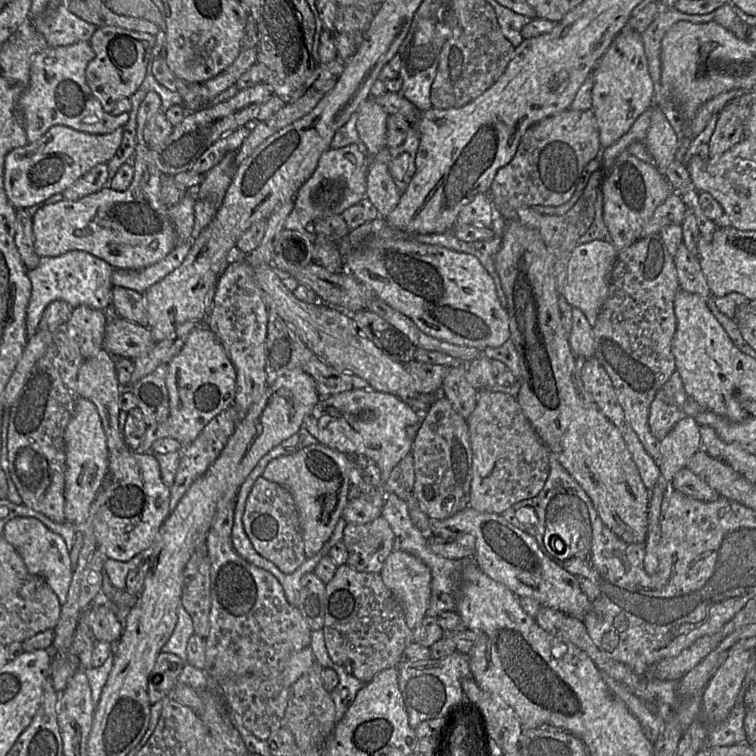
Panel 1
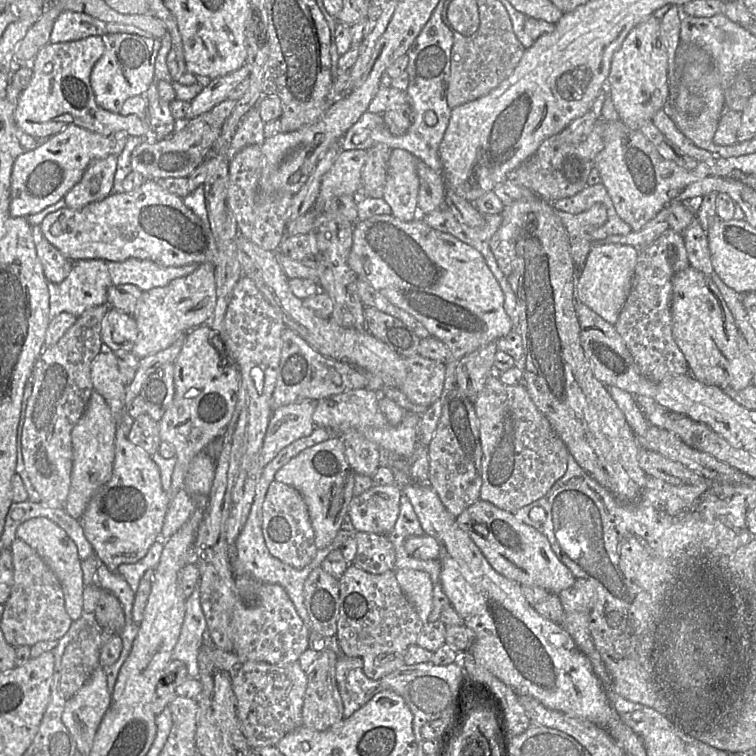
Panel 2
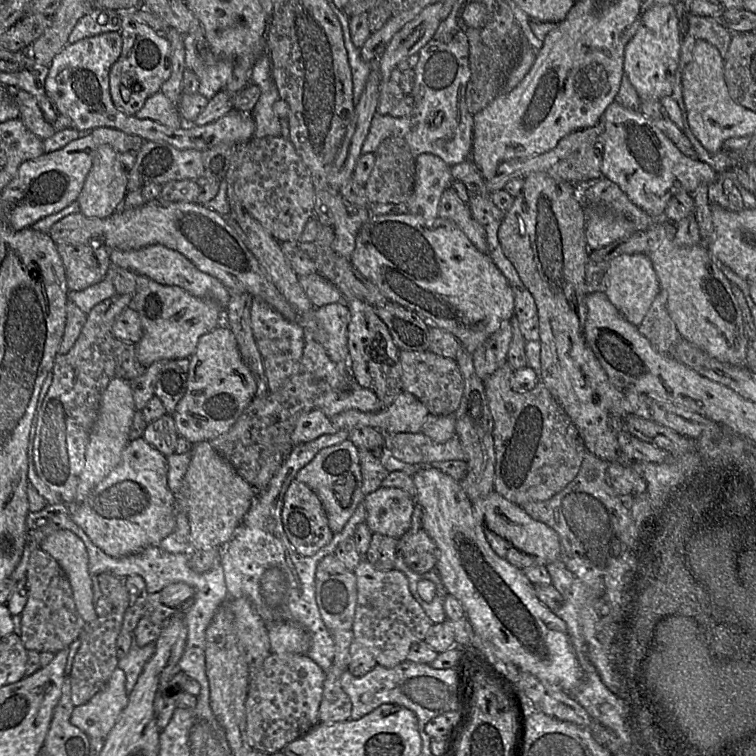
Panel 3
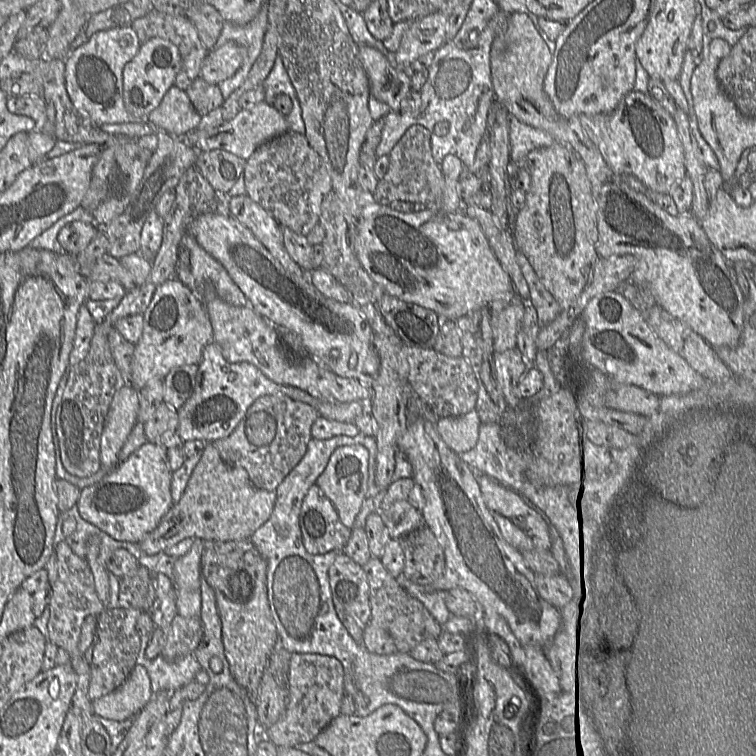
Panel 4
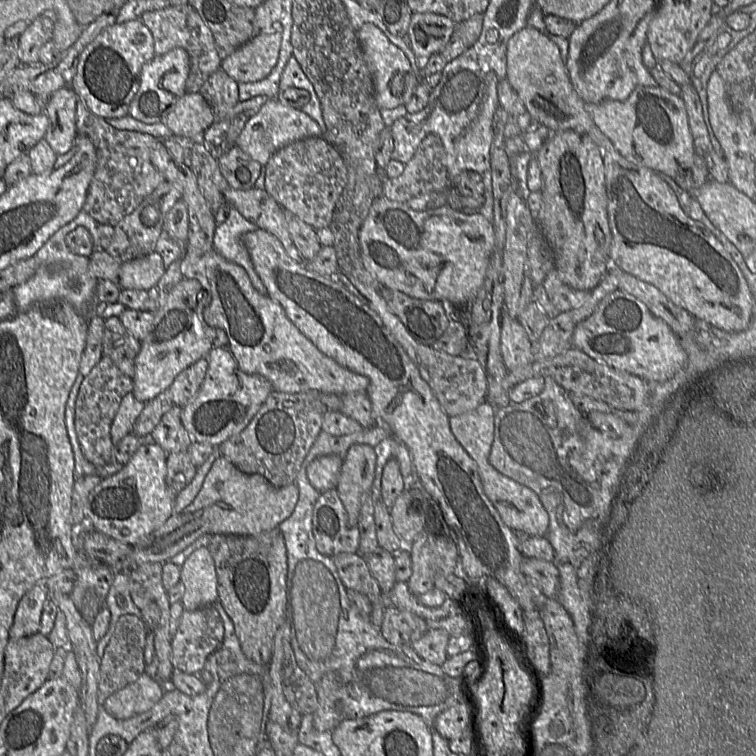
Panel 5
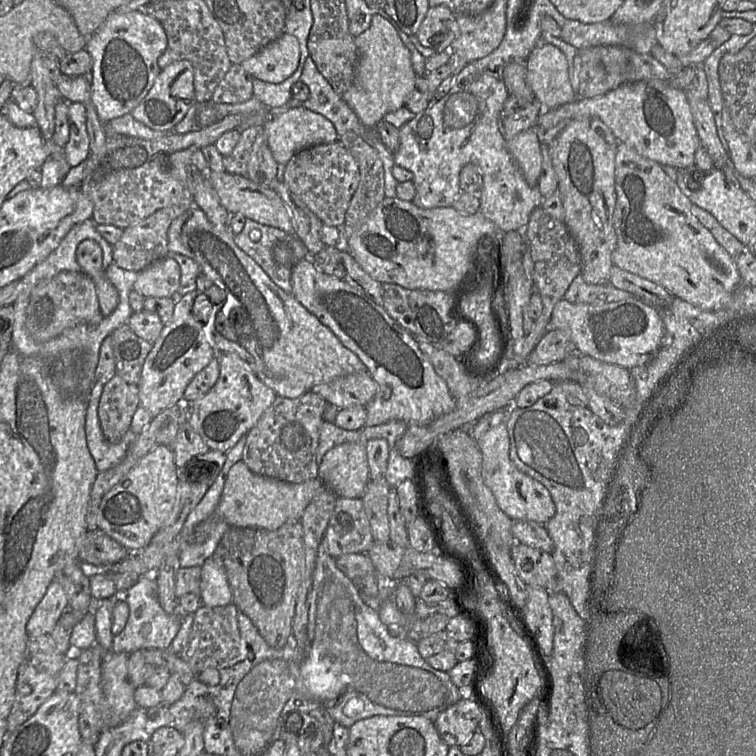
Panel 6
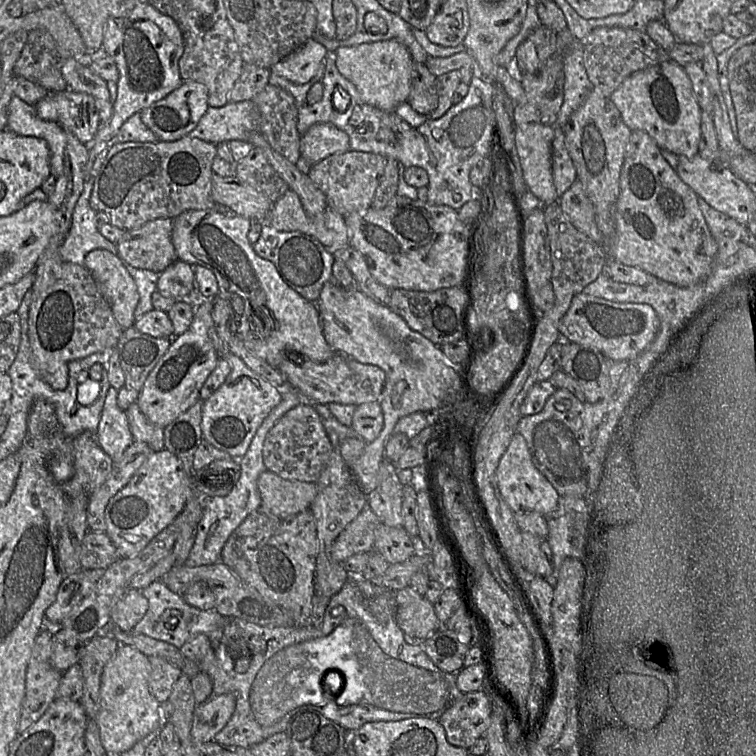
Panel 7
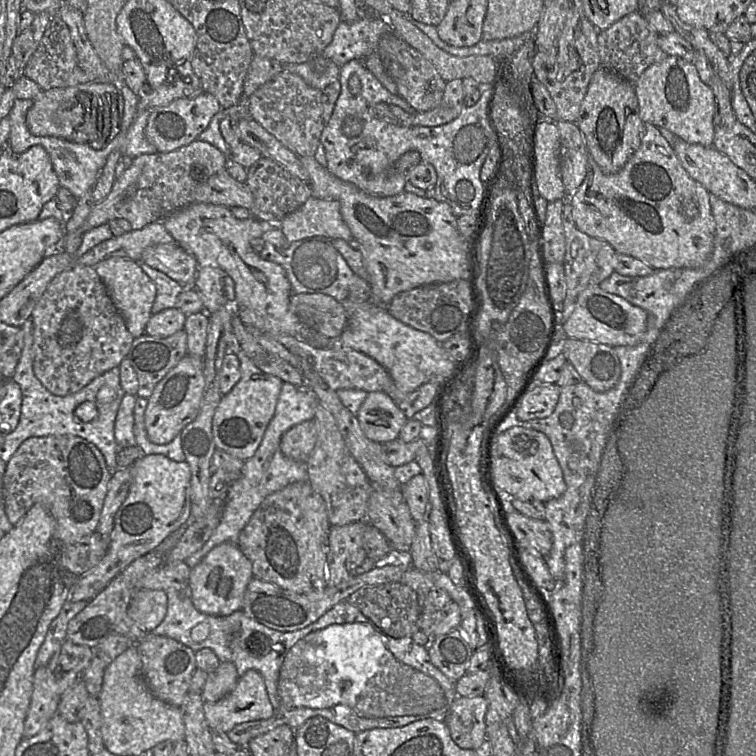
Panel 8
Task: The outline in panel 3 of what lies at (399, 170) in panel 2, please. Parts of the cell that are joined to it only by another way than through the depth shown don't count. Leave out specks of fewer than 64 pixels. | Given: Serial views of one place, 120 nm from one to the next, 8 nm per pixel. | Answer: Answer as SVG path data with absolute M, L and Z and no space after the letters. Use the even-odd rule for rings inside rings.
M433 154L416 156L416 171L413 193L405 203L407 213L435 219L445 190L454 182L451 166Z

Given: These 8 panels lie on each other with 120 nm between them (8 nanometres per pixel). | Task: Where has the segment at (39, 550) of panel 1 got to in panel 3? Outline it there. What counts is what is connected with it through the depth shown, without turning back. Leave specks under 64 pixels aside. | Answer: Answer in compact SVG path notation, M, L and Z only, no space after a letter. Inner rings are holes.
M58 529L47 535L40 547L63 568L73 592L76 609L86 623L97 618L93 576L83 540L71 530Z

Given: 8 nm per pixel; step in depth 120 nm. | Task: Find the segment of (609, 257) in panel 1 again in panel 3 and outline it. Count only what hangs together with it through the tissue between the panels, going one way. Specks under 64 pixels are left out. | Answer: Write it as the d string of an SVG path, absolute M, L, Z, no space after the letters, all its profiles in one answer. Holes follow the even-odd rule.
M622 254L609 264L605 274L604 293L623 317L635 326L639 326L655 297L661 290L658 277L646 254Z

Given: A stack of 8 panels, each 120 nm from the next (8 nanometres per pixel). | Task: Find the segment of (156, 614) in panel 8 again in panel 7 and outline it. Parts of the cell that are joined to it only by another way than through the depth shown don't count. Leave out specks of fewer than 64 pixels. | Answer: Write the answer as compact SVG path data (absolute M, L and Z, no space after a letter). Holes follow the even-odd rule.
M129 589L111 610L111 626L124 632L131 631L144 617L149 602L142 590Z

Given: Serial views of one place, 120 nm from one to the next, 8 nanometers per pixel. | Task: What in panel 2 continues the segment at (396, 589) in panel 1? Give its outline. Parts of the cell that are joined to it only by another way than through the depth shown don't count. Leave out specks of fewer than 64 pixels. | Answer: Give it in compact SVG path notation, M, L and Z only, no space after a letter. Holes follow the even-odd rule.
M395 569L399 586L421 621L428 622L433 605L433 585L429 574L414 569Z

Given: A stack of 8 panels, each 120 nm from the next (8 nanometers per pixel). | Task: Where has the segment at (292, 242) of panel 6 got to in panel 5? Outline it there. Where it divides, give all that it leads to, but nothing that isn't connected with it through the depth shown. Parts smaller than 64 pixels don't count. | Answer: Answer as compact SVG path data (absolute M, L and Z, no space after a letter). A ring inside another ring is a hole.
M226 204L228 216L225 222L217 225L213 237L213 248L221 256L247 272L254 288L266 294L266 288L254 270L248 250L242 242L242 236L259 229L255 224L244 218L237 209Z

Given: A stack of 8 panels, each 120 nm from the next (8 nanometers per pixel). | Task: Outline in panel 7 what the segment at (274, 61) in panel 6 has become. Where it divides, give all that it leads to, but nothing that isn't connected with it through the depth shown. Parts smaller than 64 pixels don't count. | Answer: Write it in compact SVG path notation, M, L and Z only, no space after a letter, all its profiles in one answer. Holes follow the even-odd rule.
M310 39L269 69L271 75L280 76L295 84L306 84L317 75L327 54L328 50L321 43Z

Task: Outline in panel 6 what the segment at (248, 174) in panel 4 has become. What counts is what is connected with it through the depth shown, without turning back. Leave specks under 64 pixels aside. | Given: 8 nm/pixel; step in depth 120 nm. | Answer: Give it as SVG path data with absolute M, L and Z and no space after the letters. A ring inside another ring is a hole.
M339 142L320 144L296 153L282 166L281 180L323 225L341 228L350 200L358 187L359 168L352 154Z

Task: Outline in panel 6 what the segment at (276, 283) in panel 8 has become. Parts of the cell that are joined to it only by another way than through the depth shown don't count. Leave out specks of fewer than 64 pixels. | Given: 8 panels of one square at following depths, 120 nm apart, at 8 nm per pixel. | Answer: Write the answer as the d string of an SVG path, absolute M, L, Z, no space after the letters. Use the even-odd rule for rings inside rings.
M192 205L178 216L168 229L169 251L195 261L213 284L228 295L228 300L216 317L216 330L247 350L253 357L256 376L277 396L295 399L317 385L331 382L352 373L368 371L361 360L347 349L337 336L311 314L292 294L275 284L267 273L234 241L234 234L226 224L210 222L206 214Z

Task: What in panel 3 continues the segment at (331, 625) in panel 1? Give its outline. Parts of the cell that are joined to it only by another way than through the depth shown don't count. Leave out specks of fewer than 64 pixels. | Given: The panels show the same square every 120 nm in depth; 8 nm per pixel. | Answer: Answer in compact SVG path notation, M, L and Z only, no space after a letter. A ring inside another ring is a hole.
M363 559L354 571L357 582L357 604L352 625L353 641L366 647L385 668L407 660L410 648L424 641L433 622L409 589L407 578L398 570L381 572Z

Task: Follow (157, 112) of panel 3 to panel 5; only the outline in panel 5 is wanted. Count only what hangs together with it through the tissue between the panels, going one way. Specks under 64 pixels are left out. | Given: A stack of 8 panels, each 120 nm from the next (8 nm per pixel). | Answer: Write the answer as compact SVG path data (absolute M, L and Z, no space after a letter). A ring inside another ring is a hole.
M186 92L179 97L170 111L165 115L162 122L165 124L171 135L183 137L191 141L200 141L202 133L215 121L215 114L210 105L199 93Z

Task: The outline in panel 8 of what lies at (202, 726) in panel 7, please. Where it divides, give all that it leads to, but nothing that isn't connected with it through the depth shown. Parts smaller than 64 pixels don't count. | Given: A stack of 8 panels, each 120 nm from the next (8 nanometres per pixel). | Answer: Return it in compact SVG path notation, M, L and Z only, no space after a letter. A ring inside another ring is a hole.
M249 670L235 688L215 703L204 702L204 714L211 731L230 732L236 725L269 719L276 710L261 673Z

